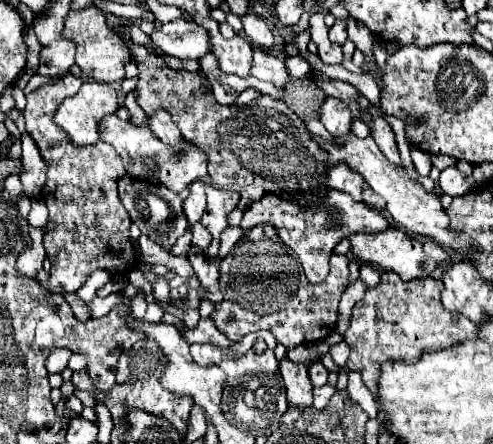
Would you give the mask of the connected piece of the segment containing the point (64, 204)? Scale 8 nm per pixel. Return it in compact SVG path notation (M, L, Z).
M64 76L58 84L46 84L30 92L28 104L24 108L26 130L38 144L44 160L48 162L48 180L42 188L46 198L50 218L44 234L44 248L52 260L50 278L46 288L54 294L76 292L88 278L90 272L106 268L112 272L126 272L138 262L134 242L130 238L128 226L130 216L118 198L118 180L126 174L122 160L106 142L94 142L88 146L74 146L68 142L66 134L54 126L54 110L60 100L74 96L82 86L82 78Z

